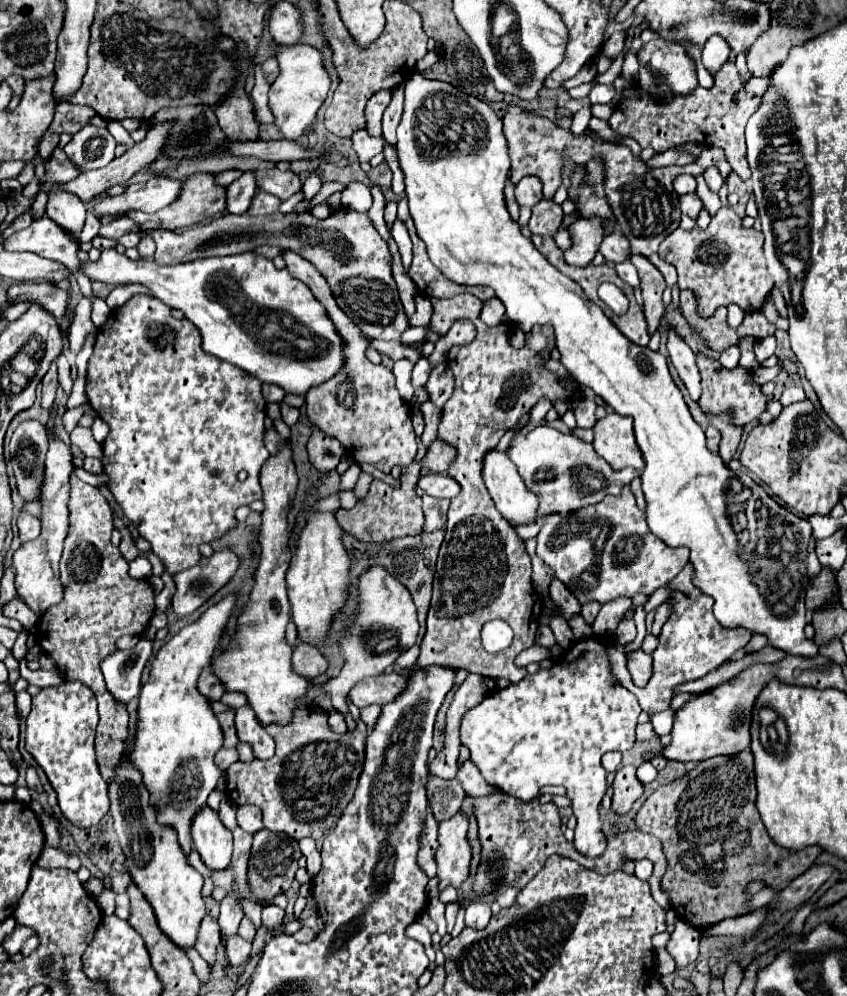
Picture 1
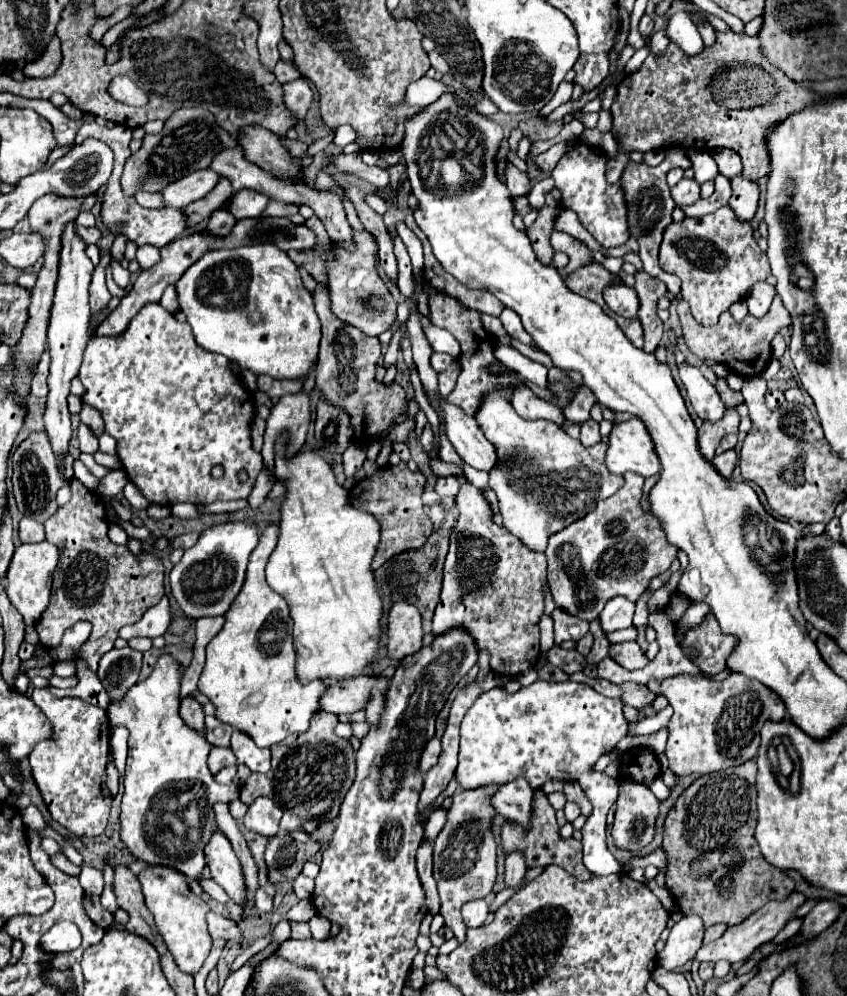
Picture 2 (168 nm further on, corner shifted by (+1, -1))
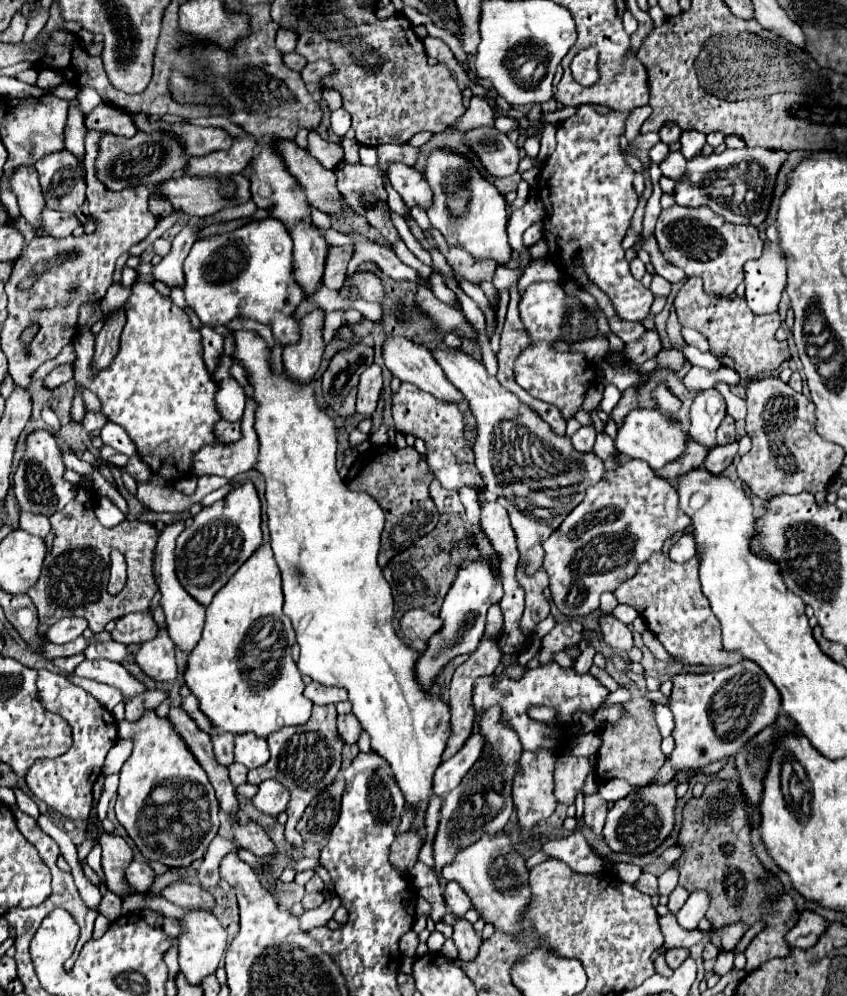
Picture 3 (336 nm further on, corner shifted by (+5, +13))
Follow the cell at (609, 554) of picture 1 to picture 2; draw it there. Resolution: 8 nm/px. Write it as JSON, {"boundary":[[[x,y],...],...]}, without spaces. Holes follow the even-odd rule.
{"boundary":[[[633,472],[625,474],[625,484],[619,488],[611,498],[597,502],[597,508],[589,512],[585,518],[573,522],[559,534],[553,534],[549,538],[549,546],[545,550],[545,556],[549,560],[549,588],[551,596],[555,600],[555,606],[565,610],[571,616],[577,616],[581,620],[595,620],[599,618],[603,606],[615,598],[623,596],[631,602],[635,602],[643,590],[649,586],[649,582],[663,574],[671,562],[677,558],[677,548],[667,542],[667,536],[661,528],[661,522],[651,512],[641,510],[641,494],[643,494],[643,482],[645,478]]]}

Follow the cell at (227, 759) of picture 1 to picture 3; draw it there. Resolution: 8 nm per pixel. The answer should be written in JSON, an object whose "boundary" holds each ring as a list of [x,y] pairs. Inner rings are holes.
{"boundary":[[[225,732],[225,734],[213,734],[213,750],[215,750],[215,758],[219,764],[229,766],[233,762],[233,734]]]}

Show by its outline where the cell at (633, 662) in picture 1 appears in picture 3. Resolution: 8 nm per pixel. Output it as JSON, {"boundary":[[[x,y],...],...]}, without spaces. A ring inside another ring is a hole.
{"boundary":[[[605,616],[601,618],[601,632],[603,632],[603,640],[605,644],[609,644],[611,648],[629,652],[633,648],[633,634],[627,628],[627,624],[619,622],[615,616]]]}

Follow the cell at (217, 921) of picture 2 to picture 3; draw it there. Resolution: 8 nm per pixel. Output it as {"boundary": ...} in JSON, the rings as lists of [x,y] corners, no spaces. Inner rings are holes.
{"boundary":[[[179,882],[179,884],[173,884],[173,886],[167,886],[163,892],[161,892],[163,898],[167,898],[169,902],[185,908],[185,910],[207,910],[211,912],[215,908],[215,898],[213,894],[209,894],[205,888],[201,886],[193,886],[193,884],[187,884],[187,882]]]}

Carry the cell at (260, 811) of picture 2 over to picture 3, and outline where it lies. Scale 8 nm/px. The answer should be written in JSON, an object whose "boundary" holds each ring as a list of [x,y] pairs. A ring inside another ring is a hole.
{"boundary":[[[265,780],[259,784],[259,792],[251,798],[251,802],[259,812],[265,812],[267,816],[277,818],[289,802],[289,792],[279,782]]]}

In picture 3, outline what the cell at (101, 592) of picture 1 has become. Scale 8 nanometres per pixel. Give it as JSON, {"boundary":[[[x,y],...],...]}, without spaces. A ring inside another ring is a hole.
{"boundary":[[[79,490],[77,496],[51,520],[51,532],[47,536],[49,552],[43,562],[43,572],[37,584],[27,592],[39,610],[41,624],[53,626],[59,618],[81,616],[89,622],[93,634],[105,630],[109,620],[127,616],[131,612],[145,612],[151,598],[157,592],[153,578],[153,552],[157,546],[157,530],[147,522],[123,520],[115,528],[105,528],[95,516],[93,492]],[[119,550],[127,562],[127,584],[117,596],[109,596],[109,554]]]}

